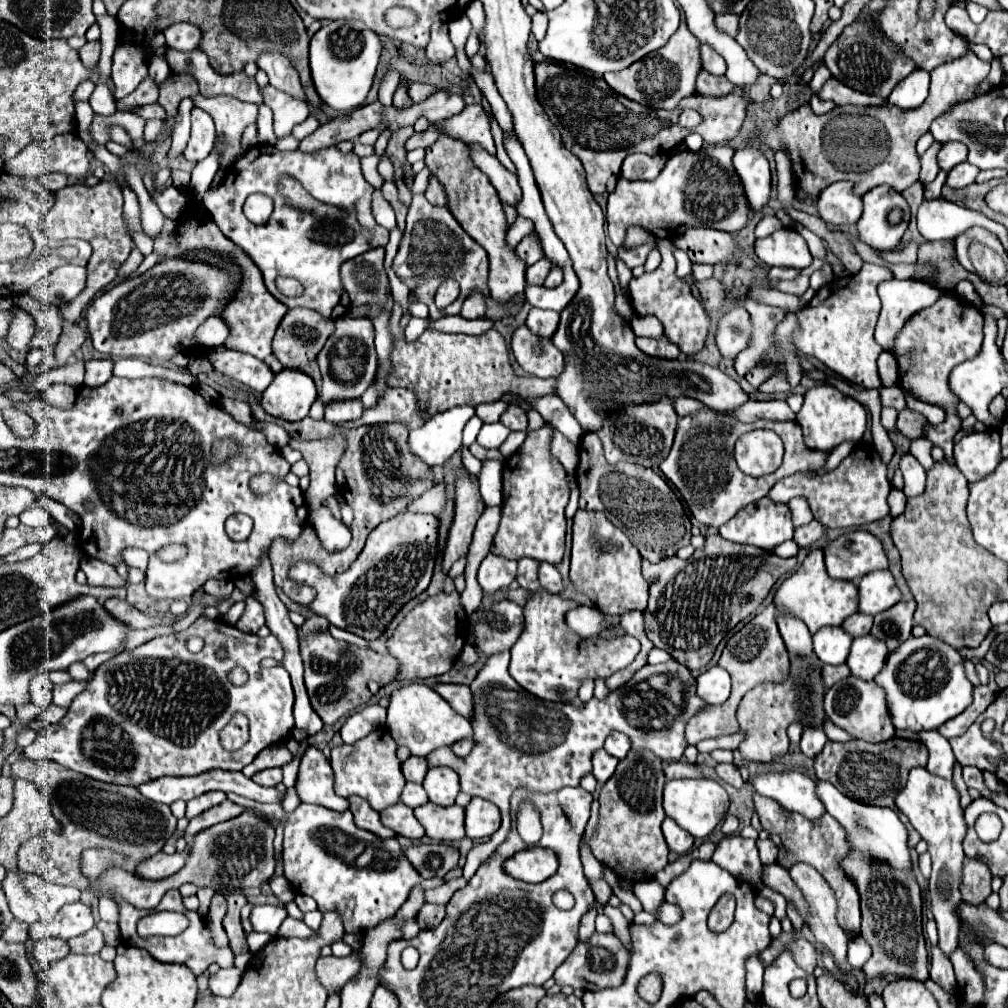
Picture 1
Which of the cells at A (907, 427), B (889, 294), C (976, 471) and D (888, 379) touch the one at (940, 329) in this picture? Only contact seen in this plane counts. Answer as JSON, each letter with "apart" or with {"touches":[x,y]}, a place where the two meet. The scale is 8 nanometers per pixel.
{"A":{"touches":[925,428]},"B":{"touches":[915,313]},"C":{"touches":[951,454]},"D":{"touches":[897,365]}}

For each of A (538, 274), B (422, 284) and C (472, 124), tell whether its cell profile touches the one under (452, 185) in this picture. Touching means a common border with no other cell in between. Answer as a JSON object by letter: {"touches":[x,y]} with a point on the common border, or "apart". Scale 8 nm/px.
{"A":{"touches":[524,275]},"B":{"touches":[487,257]},"C":{"touches":[454,139]}}

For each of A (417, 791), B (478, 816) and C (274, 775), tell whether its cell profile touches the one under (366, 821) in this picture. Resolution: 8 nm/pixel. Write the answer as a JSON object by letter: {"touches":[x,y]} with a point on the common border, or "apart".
{"A":"apart","B":"apart","C":"apart"}

